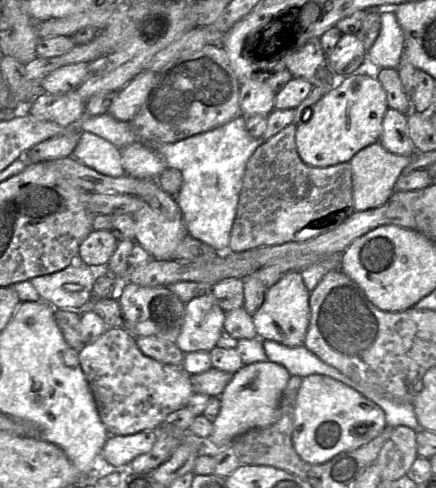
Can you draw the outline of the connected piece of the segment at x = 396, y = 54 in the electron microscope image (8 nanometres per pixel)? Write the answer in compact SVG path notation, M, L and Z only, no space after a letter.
M380 6L381 29L367 51L367 67L373 71L397 68L403 57L404 34L394 13L396 6Z

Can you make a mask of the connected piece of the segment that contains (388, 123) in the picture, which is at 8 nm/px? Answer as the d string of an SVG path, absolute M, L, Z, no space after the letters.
M388 108L383 118L383 130L379 143L389 152L412 156L416 152L408 134L407 115Z

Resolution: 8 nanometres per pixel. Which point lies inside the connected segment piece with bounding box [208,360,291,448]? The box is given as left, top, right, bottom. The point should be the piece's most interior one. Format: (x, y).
(251, 399)

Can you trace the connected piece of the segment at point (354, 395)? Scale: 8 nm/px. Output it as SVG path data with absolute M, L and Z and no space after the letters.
M326 375L302 378L294 411L292 443L309 464L323 464L341 452L367 444L387 426L384 410L354 388Z

